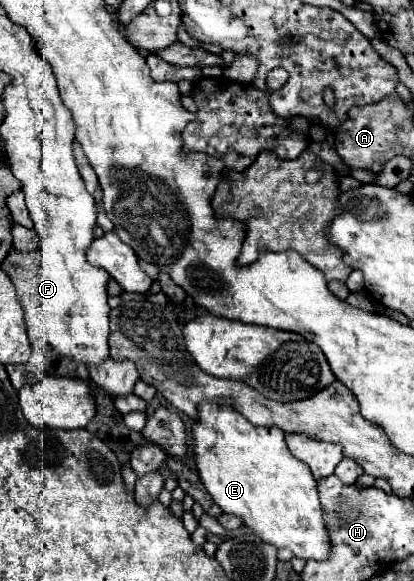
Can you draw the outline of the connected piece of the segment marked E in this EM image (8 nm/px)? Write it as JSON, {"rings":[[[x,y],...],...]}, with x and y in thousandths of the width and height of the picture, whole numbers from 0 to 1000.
{"rings":[[[490,690],[466,735],[471,793],[495,842],[539,883],[587,893],[630,931],[698,945],[722,962],[785,966],[800,952],[795,910],[746,804],[698,780],[674,735],[621,735],[558,704],[553,690]]]}

